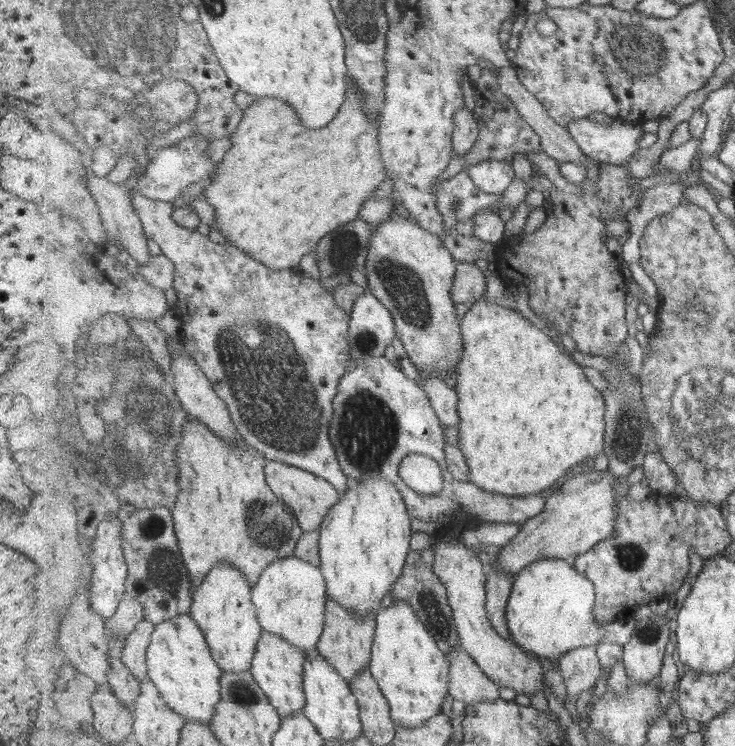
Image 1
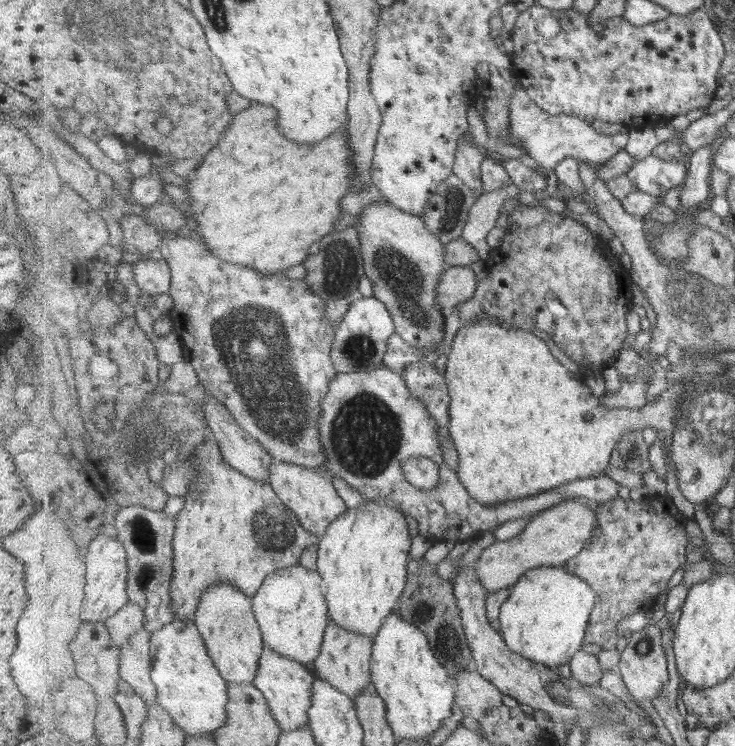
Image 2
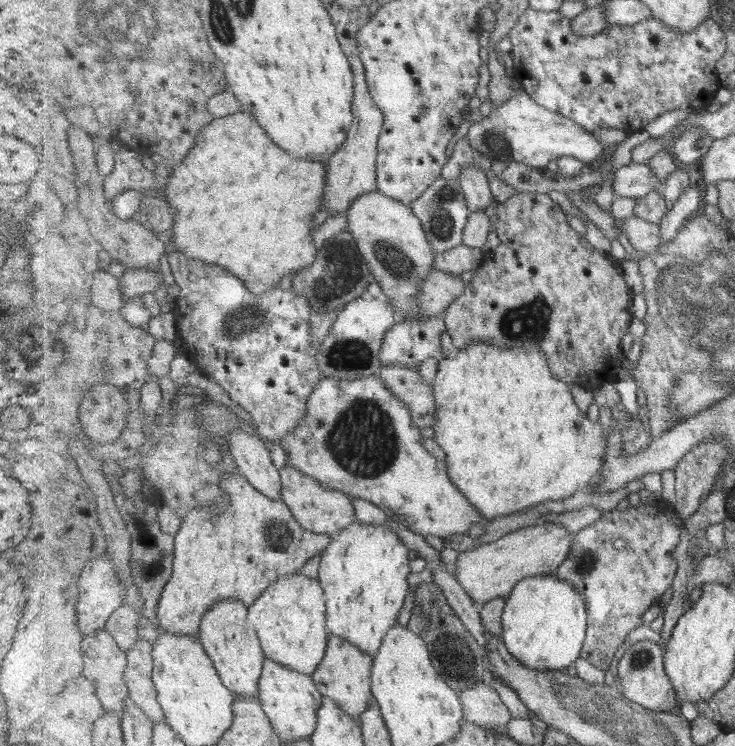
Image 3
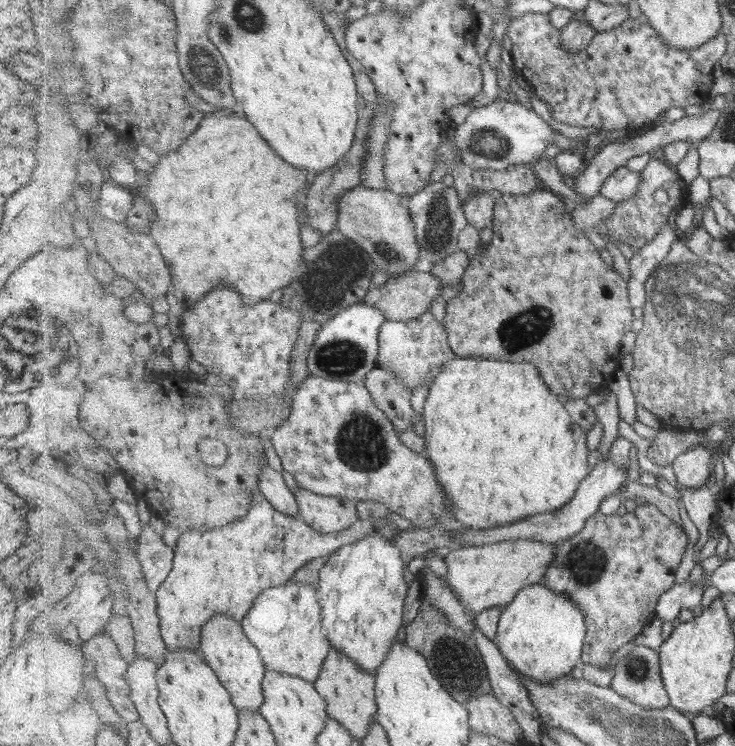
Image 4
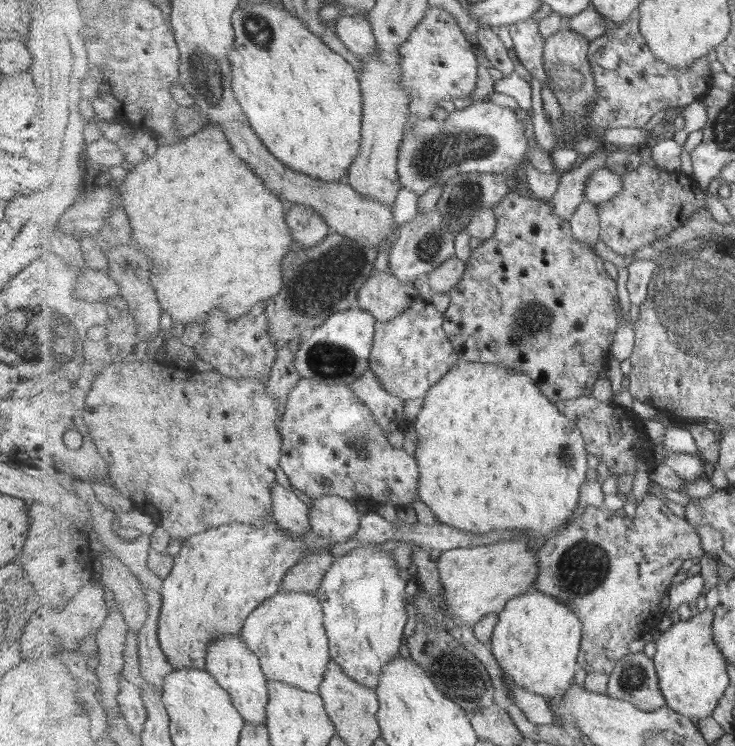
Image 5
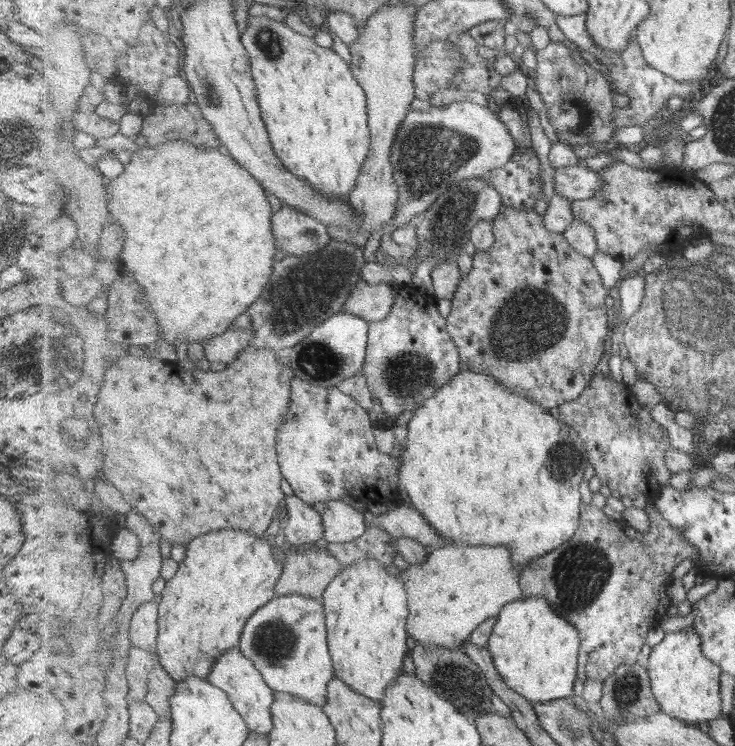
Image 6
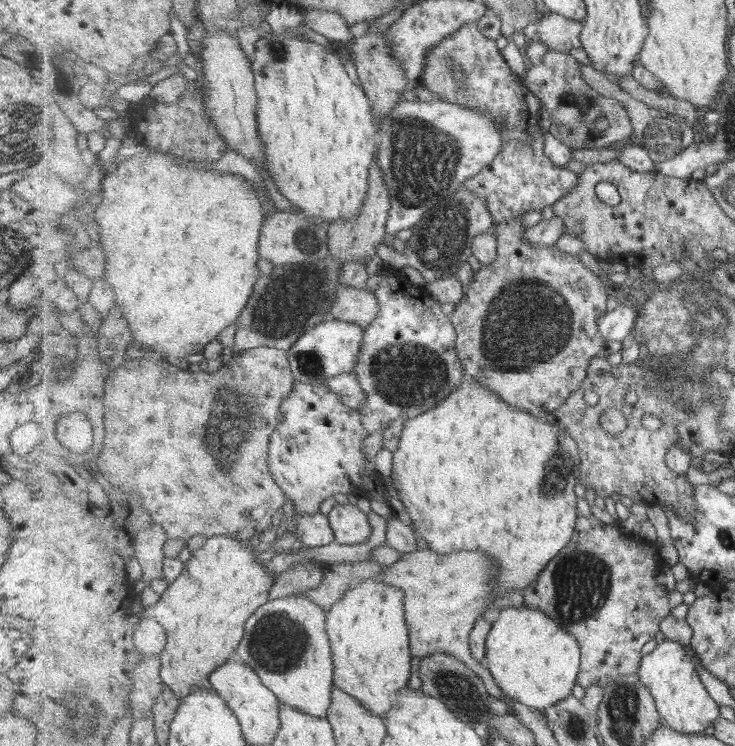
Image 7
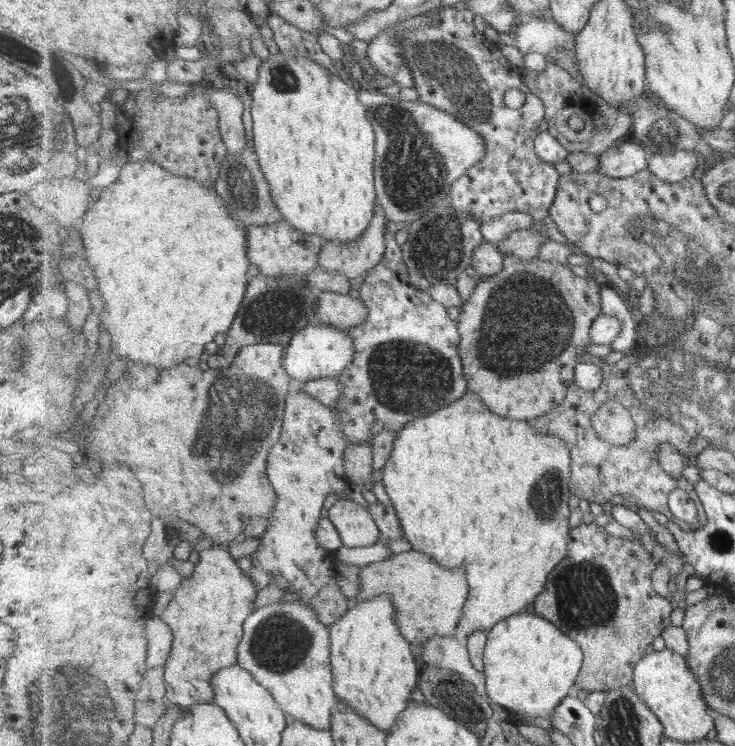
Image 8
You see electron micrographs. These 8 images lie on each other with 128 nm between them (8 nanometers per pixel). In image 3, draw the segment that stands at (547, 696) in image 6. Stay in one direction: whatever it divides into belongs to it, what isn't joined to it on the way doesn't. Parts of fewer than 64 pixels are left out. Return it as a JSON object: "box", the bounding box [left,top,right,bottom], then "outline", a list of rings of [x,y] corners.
{"box":[501,573,589,671],"outline":[[[555,573],[527,578],[517,584],[506,599],[506,603],[507,606],[502,614],[501,640],[521,664],[536,670],[564,671],[567,666],[575,665],[582,657],[588,632],[589,610],[585,602],[585,594],[579,593],[569,582],[560,580]]]}

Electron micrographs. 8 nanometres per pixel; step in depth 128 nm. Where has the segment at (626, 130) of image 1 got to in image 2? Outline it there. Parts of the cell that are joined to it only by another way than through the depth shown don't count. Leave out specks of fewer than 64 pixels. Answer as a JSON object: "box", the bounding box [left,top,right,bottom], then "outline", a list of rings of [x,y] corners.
{"box":[509,88,630,172],"outline":[[[516,88],[509,106],[510,130],[514,146],[525,150],[533,158],[540,172],[556,167],[567,157],[577,161],[603,164],[613,158],[619,150],[628,146],[630,133],[625,131],[610,137],[605,137],[581,117],[575,115],[552,116],[540,108],[522,88]]]}

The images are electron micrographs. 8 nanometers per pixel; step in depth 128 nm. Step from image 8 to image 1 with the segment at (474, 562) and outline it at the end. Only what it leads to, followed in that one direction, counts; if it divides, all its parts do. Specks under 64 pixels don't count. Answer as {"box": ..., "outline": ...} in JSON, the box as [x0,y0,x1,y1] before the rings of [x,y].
{"box":[454,298,607,497],"outline":[[[483,298],[470,306],[461,322],[461,332],[465,336],[465,352],[461,355],[461,362],[457,363],[454,379],[459,396],[459,416],[461,416],[461,424],[457,426],[459,438],[461,438],[459,449],[466,459],[470,482],[485,492],[521,497],[534,495],[551,488],[557,480],[561,480],[565,476],[569,477],[578,471],[579,464],[585,462],[587,458],[597,458],[599,454],[604,454],[605,432],[607,432],[605,396],[587,380],[583,367],[574,362],[573,358],[564,354],[562,348],[553,342],[545,332],[536,328],[527,318],[523,318],[519,312],[514,312],[499,304],[487,302]]]}

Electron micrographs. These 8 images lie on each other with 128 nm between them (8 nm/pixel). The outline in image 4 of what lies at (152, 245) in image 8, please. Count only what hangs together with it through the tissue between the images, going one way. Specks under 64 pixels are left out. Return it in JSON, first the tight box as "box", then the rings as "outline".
{"box":[134,112,313,308],"outline":[[[241,112],[217,113],[212,114],[212,116],[205,116],[200,126],[183,143],[183,146],[161,156],[159,162],[153,168],[153,172],[142,176],[142,182],[134,191],[137,195],[148,200],[154,208],[154,220],[151,222],[148,232],[155,238],[155,242],[163,252],[167,264],[171,266],[174,296],[182,303],[183,308],[186,308],[187,304],[199,302],[203,296],[207,296],[217,286],[237,288],[237,292],[241,292],[241,296],[244,297],[246,303],[254,305],[268,299],[276,290],[284,291],[285,288],[291,286],[296,279],[307,272],[309,264],[303,259],[305,247],[301,244],[301,224],[299,224],[301,217],[299,217],[299,208],[297,208],[297,198],[295,196],[301,194],[302,190],[304,192],[308,191],[313,175],[304,169],[291,166],[284,157],[279,156],[275,148],[261,136],[256,125]]]}

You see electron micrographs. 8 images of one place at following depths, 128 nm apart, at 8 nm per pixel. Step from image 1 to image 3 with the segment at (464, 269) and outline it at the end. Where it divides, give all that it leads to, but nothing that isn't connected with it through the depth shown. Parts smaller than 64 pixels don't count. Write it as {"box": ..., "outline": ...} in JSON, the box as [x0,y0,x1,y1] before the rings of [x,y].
{"box":[417,270,468,319],"outline":[[[433,270],[425,283],[421,285],[421,294],[417,295],[418,316],[422,319],[445,316],[446,310],[465,294],[468,284],[457,274]]]}

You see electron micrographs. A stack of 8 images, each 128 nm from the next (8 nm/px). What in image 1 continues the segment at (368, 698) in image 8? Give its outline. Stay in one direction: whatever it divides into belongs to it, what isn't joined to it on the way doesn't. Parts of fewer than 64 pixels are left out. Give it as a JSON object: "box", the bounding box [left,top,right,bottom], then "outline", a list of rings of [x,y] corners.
{"box":[320,478,411,616],"outline":[[[383,478],[375,480],[351,480],[351,488],[340,494],[339,503],[330,510],[320,529],[321,573],[328,584],[328,596],[357,611],[359,616],[373,614],[381,609],[383,596],[396,594],[395,586],[404,574],[404,567],[411,550],[411,518],[407,502],[396,484]]]}

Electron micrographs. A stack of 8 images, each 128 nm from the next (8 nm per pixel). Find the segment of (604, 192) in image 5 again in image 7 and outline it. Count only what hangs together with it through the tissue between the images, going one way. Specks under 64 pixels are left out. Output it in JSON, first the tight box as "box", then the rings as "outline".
{"box":[422,23,580,222],"outline":[[[476,23],[465,24],[428,52],[422,77],[443,101],[486,112],[504,133],[505,148],[501,154],[489,167],[464,183],[475,196],[487,200],[496,222],[553,207],[580,183],[579,173],[555,165],[545,154],[544,133],[539,126],[544,104],[531,92],[522,76],[509,67],[499,46],[479,32]]]}

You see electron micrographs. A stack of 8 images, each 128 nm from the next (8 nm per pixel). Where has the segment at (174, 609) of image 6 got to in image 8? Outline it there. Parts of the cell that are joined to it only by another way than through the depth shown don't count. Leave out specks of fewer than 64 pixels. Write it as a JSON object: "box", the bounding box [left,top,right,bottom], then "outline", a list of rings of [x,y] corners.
{"box":[156,544,257,710],"outline":[[[215,544],[211,548],[199,552],[199,562],[196,564],[195,573],[185,578],[181,588],[174,593],[172,600],[167,604],[163,612],[156,612],[157,616],[171,626],[175,640],[173,640],[173,652],[169,662],[166,662],[165,684],[167,684],[167,700],[177,704],[185,710],[195,704],[214,702],[216,693],[213,688],[213,676],[223,670],[237,665],[237,648],[239,642],[244,639],[244,624],[249,615],[257,608],[257,586],[249,578],[248,573],[241,572],[237,562],[229,553],[226,544]]]}

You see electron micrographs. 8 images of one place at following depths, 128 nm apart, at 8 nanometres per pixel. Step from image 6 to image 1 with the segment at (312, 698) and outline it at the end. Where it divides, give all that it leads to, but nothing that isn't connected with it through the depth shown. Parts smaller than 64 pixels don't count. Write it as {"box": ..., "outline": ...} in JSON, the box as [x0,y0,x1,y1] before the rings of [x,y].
{"box":[252,556,329,654],"outline":[[[295,556],[276,559],[269,565],[252,590],[260,624],[267,632],[281,636],[306,654],[313,653],[326,624],[329,596],[324,574],[316,565]]]}

